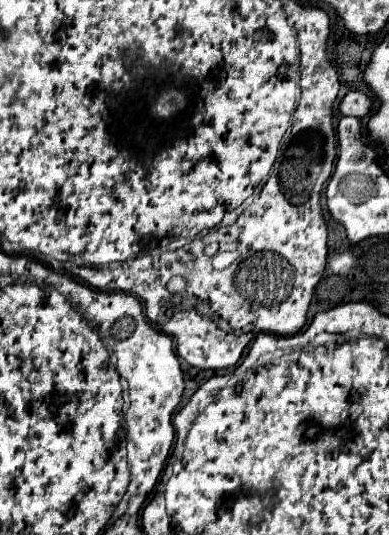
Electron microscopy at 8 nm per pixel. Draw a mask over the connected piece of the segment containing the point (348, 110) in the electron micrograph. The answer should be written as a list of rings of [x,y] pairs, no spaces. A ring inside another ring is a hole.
[[[347,92],[347,96],[339,104],[339,112],[343,116],[363,118],[371,108],[371,100],[363,92]]]

